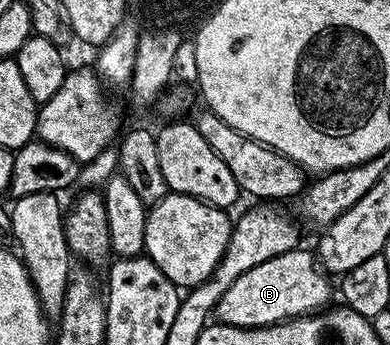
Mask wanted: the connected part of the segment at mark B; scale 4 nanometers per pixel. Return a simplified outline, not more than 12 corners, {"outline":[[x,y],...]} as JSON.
{"outline":[[297,247],[240,274],[218,301],[228,325],[325,310],[330,285]]}

